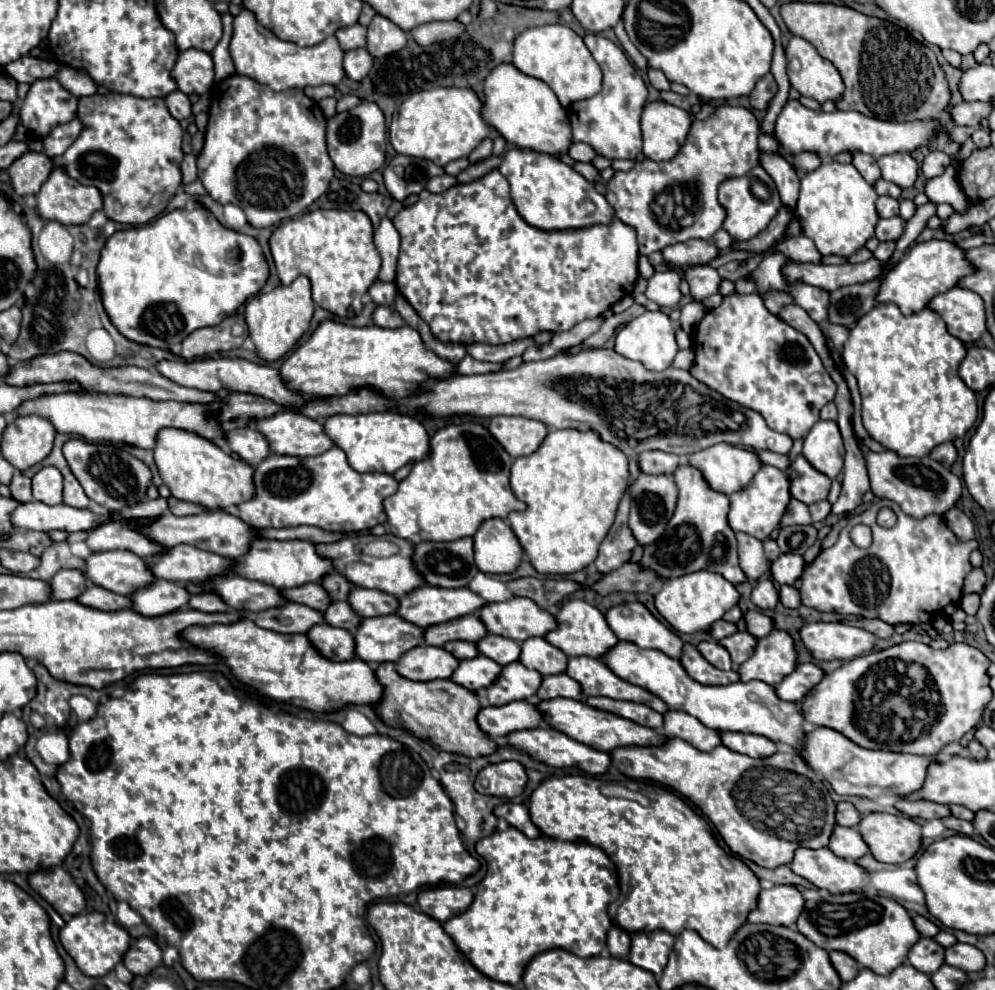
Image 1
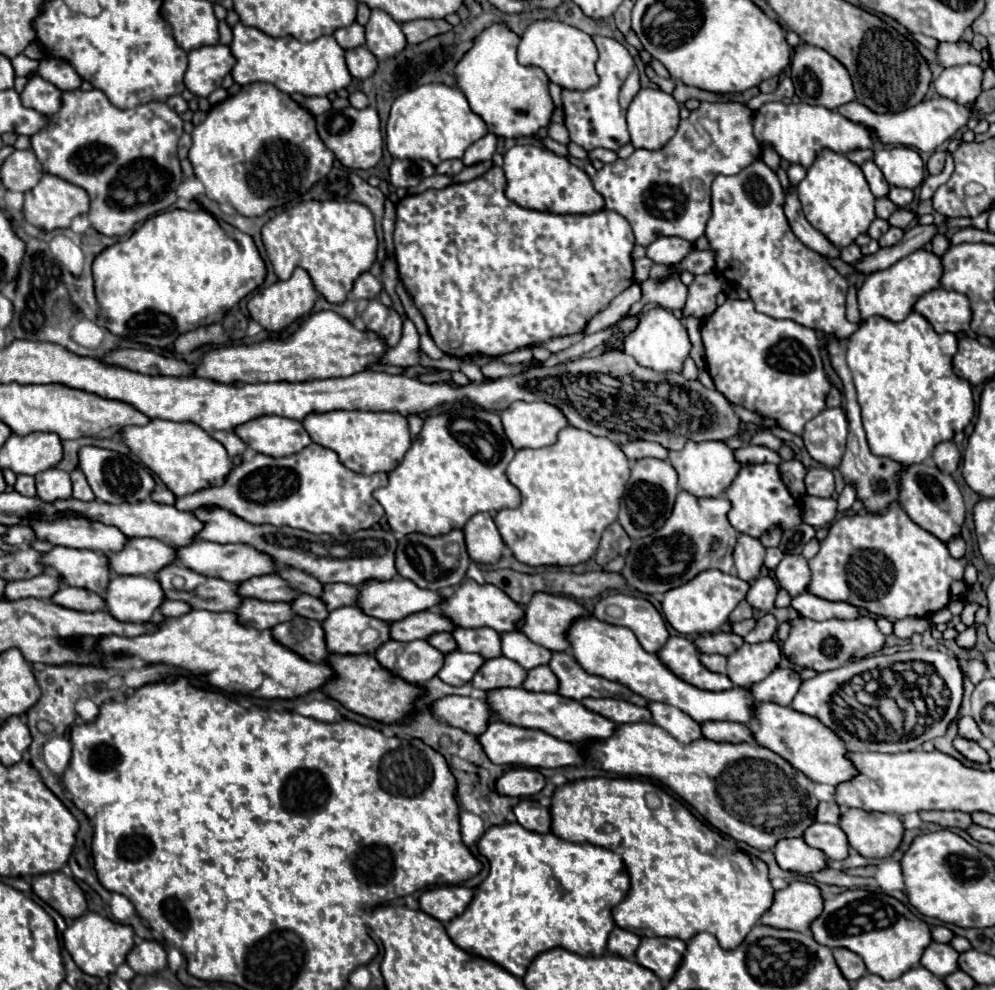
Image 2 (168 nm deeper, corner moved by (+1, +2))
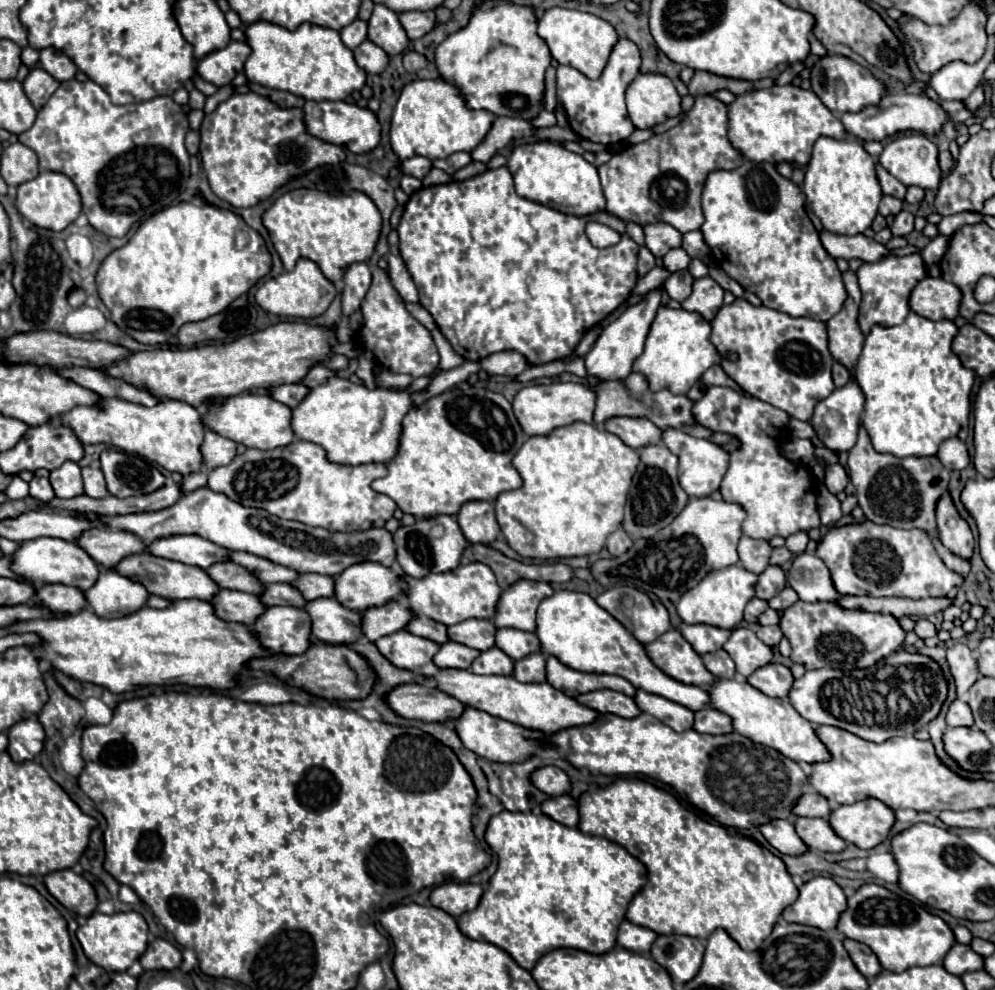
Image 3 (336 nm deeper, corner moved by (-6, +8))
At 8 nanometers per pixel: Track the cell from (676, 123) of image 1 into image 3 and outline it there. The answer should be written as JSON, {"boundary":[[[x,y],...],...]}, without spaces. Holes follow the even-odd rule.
{"boundary":[[[638,74],[626,90],[628,114],[636,128],[646,130],[682,112],[674,82],[662,74]]]}

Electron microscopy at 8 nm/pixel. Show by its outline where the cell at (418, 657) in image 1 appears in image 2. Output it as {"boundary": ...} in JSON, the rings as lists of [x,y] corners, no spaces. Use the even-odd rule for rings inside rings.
{"boundary":[[[387,640],[385,644],[381,644],[381,648],[375,650],[373,656],[381,664],[381,668],[411,684],[423,684],[431,680],[443,664],[443,654],[425,640]]]}

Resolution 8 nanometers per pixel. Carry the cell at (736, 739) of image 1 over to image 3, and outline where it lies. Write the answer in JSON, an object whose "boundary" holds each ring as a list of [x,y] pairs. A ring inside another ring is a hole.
{"boundary":[[[702,708],[696,712],[694,730],[702,734],[730,734],[734,732],[732,718],[716,708]]]}

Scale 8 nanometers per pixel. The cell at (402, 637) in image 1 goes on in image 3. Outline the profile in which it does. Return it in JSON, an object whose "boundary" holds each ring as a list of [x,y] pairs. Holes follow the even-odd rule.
{"boundary":[[[318,598],[306,604],[312,618],[312,636],[328,644],[352,644],[360,636],[360,612],[340,606],[336,598]]]}

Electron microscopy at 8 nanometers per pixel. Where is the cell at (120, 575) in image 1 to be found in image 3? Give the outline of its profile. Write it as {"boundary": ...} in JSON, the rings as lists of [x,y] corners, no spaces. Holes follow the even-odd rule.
{"boundary":[[[36,538],[22,542],[22,548],[14,552],[12,570],[36,586],[58,582],[76,586],[80,590],[90,590],[92,582],[96,582],[96,578],[100,576],[96,560],[88,552],[84,552],[76,542],[68,542],[62,538]]]}

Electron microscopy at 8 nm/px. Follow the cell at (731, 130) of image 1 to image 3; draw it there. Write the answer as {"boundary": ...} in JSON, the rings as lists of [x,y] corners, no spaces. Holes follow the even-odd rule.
{"boundary":[[[696,96],[688,116],[674,128],[654,134],[650,140],[614,152],[612,158],[598,166],[606,196],[606,212],[646,226],[666,222],[676,230],[692,232],[704,222],[700,214],[700,190],[712,170],[742,166],[744,156],[728,140],[728,104],[716,96]]]}

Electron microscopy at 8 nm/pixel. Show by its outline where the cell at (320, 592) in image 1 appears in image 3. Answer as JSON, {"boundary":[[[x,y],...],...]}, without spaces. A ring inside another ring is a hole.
{"boundary":[[[234,562],[214,564],[206,572],[210,574],[210,578],[216,584],[220,584],[222,588],[228,588],[228,590],[260,594],[260,586],[264,586],[262,582],[256,582],[254,574],[248,574],[248,570],[244,570],[244,566],[236,566]]]}

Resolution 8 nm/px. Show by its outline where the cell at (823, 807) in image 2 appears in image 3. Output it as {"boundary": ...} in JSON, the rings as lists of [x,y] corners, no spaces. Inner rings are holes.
{"boundary":[[[808,790],[808,792],[796,802],[796,806],[794,806],[794,810],[792,810],[792,814],[796,814],[796,816],[820,816],[820,818],[828,818],[830,812],[832,812],[830,802],[828,802],[824,796],[816,794],[814,790]]]}

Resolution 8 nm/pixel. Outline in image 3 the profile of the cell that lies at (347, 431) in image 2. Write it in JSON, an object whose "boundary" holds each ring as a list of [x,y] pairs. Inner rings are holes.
{"boundary":[[[330,378],[326,384],[320,384],[310,390],[310,394],[292,410],[292,430],[296,438],[320,444],[330,462],[338,464],[368,464],[368,462],[390,462],[396,456],[400,446],[400,422],[408,414],[412,400],[408,392],[394,392],[384,388],[366,388],[362,384],[352,384],[346,378]]]}

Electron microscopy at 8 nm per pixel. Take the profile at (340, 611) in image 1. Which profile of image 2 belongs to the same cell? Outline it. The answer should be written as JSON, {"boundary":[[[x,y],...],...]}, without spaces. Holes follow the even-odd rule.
{"boundary":[[[299,594],[293,602],[291,608],[295,614],[303,616],[303,618],[313,618],[313,620],[325,620],[325,616],[329,614],[329,610],[325,608],[325,604],[321,604],[319,598],[309,596],[309,594]]]}

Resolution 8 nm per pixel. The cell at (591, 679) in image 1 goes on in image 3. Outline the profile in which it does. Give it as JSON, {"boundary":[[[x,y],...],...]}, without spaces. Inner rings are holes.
{"boundary":[[[548,656],[546,660],[546,682],[572,698],[578,698],[584,692],[602,690],[602,688],[610,688],[610,690],[616,690],[628,696],[636,696],[636,688],[628,680],[614,676],[614,674],[578,672],[562,664],[556,656]]]}

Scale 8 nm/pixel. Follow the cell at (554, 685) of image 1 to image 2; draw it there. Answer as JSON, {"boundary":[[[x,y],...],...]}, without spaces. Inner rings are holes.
{"boundary":[[[537,666],[527,670],[523,688],[529,692],[557,692],[557,678],[549,666]]]}

